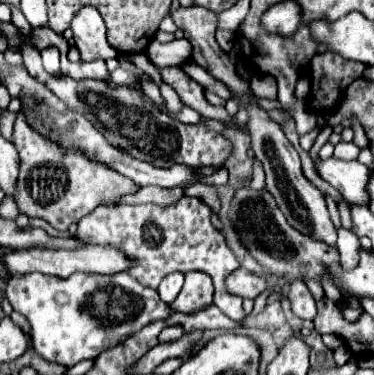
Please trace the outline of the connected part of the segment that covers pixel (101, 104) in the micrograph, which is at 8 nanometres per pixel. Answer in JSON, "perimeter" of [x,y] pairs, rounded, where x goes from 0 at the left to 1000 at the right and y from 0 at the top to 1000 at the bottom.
{"perimeter":[[[70,115],[59,125],[59,152],[75,195],[118,221],[182,291],[225,307],[283,371],[299,392],[321,392],[321,403],[342,403],[358,424],[406,435],[412,445],[460,445],[471,435],[503,440],[503,445],[594,445],[604,419],[615,413],[615,381],[578,349],[561,349],[551,333],[492,333],[476,317],[460,317],[455,307],[433,301],[380,243],[380,227],[348,232],[348,227],[305,227],[294,232],[283,216],[262,211],[225,211],[203,216],[176,200],[134,200],[112,179],[107,141]]]}

